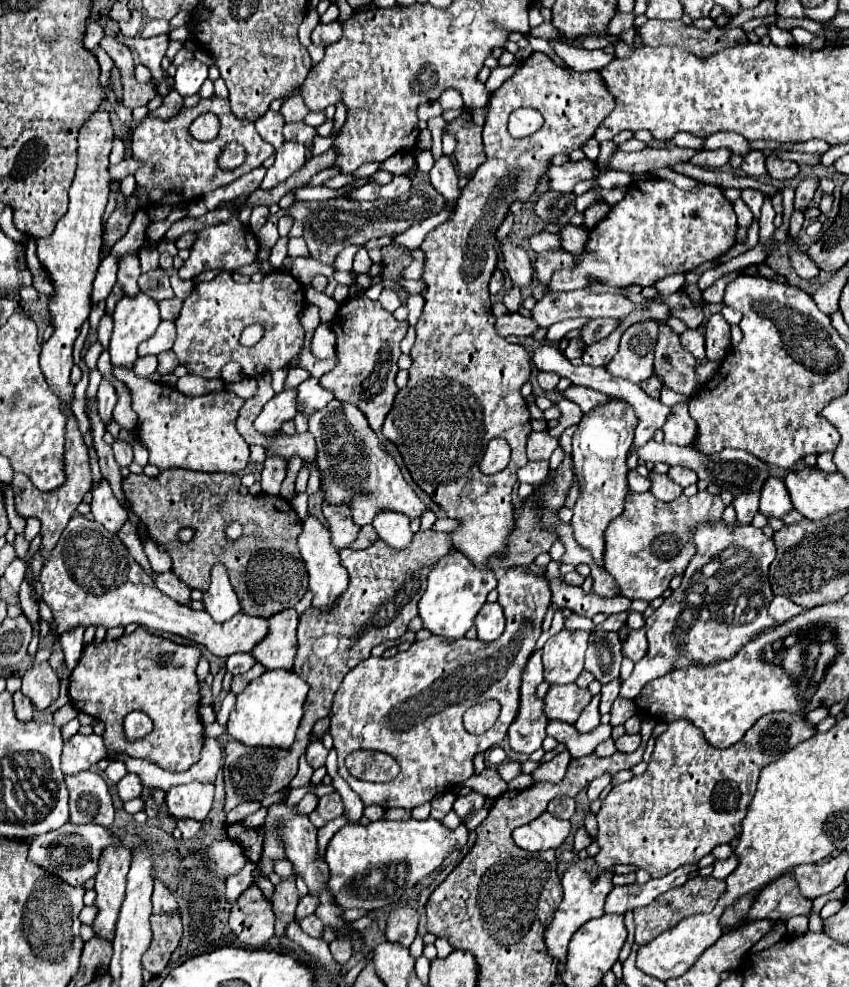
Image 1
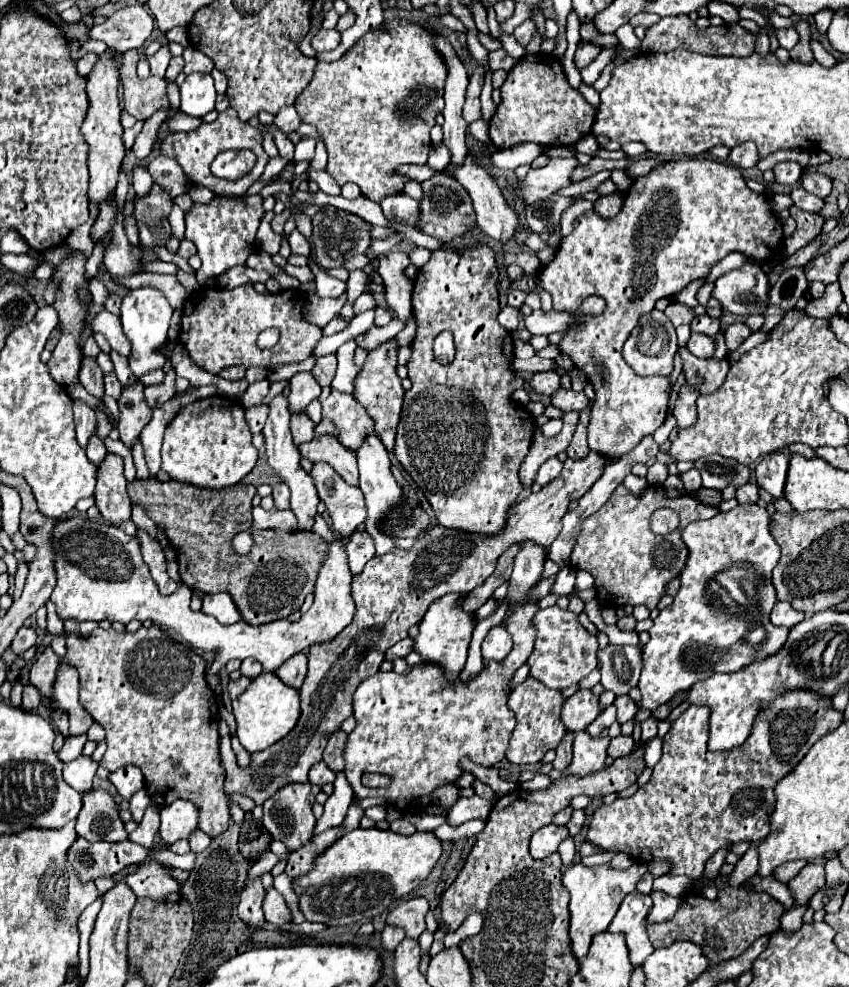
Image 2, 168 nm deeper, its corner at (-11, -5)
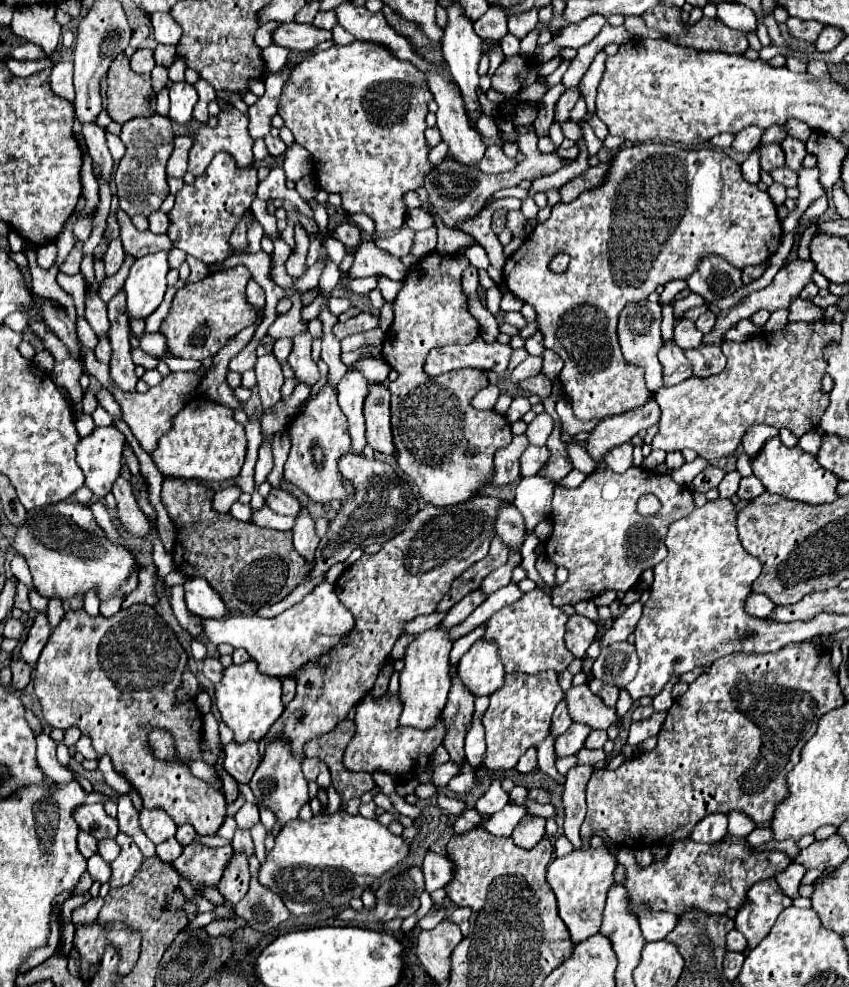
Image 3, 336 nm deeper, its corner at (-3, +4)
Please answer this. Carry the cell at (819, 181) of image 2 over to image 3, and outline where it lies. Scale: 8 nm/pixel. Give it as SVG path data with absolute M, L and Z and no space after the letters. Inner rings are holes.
M785 138L783 142L781 142L781 148L783 148L783 152L787 154L787 166L793 170L793 172L801 172L801 164L803 164L803 158L805 158L805 154L807 154L807 150L805 150L805 144L801 142L801 140L795 140L795 138Z

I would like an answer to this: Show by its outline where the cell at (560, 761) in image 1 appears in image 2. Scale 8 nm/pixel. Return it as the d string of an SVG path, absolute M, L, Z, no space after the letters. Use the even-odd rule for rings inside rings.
M567 731L565 737L561 739L561 743L559 743L557 749L555 749L557 757L555 757L555 761L553 761L553 767L555 767L557 771L567 769L567 765L571 763L571 747L573 747L573 733Z

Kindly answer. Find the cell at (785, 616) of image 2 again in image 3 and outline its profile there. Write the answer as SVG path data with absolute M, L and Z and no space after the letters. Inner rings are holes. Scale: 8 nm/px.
M751 594L745 602L745 610L751 614L751 616L759 616L759 618L767 618L773 614L775 610L775 602L771 598L767 598L765 594Z

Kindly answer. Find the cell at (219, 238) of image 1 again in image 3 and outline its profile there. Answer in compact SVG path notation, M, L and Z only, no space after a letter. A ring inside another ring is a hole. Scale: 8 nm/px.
M219 152L207 166L205 174L195 178L193 186L183 186L175 196L175 206L169 212L169 232L173 246L195 256L203 264L215 264L227 260L231 252L229 238L241 220L241 216L251 208L257 190L257 168L249 166L245 170L235 168L235 160L229 152Z

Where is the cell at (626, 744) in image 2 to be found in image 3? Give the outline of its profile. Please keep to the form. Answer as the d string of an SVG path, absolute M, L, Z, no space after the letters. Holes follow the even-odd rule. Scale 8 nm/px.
M591 730L589 738L585 740L585 748L603 748L607 742L607 732L605 730Z

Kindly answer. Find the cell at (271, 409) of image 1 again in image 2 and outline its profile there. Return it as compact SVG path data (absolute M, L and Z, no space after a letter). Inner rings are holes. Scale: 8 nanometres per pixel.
M311 371L295 373L295 375L291 377L289 385L291 385L291 393L289 393L289 409L291 409L293 413L303 411L303 409L305 409L313 399L317 399L319 393L321 393L321 387L315 383Z

